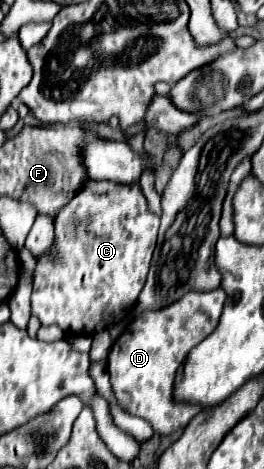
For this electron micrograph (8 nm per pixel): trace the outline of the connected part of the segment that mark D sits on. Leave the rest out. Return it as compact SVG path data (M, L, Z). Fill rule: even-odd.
M222 287L214 291L192 291L176 303L140 313L112 345L108 355L108 375L118 403L136 417L146 419L158 435L170 435L184 429L204 407L180 403L174 399L176 371L186 355L204 341L218 325L226 293Z

